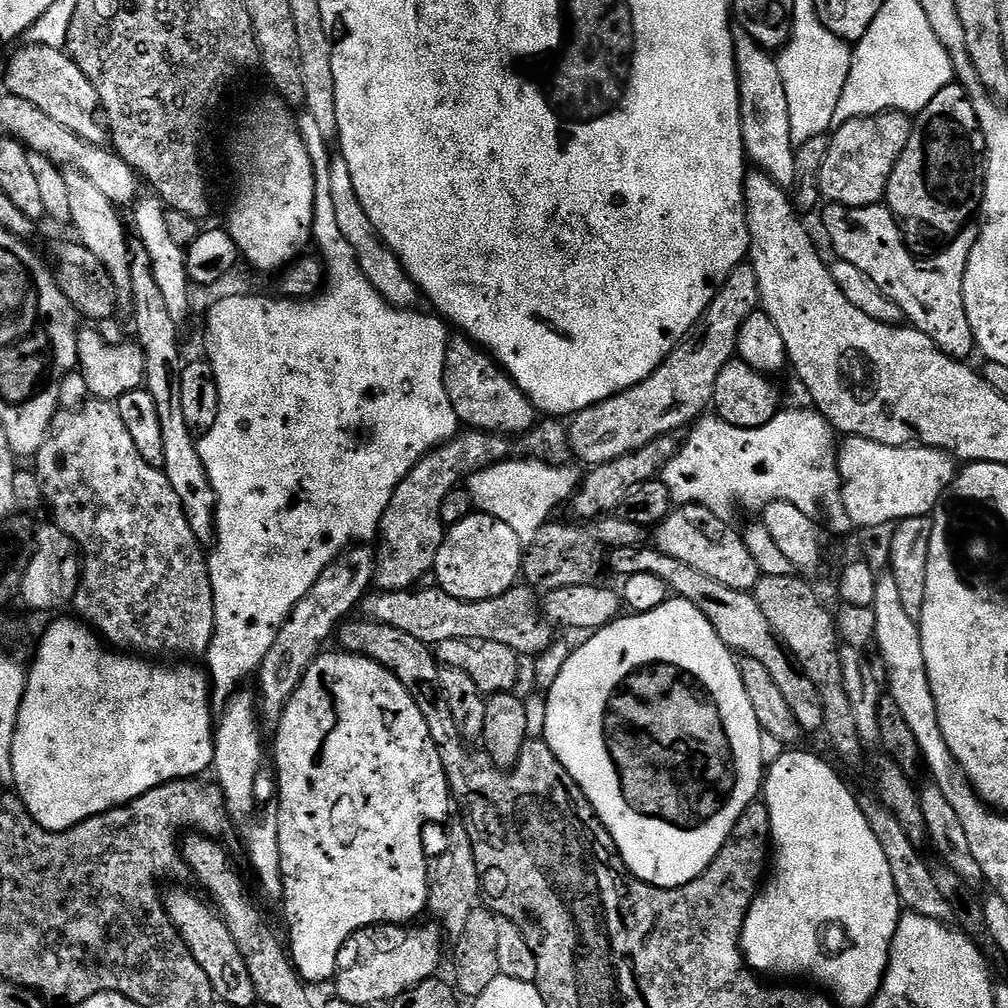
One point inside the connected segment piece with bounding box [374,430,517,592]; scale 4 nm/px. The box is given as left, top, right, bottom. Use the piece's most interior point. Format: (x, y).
(411, 532)

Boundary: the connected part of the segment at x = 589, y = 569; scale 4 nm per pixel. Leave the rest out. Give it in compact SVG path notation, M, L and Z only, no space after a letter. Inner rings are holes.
M549 522L540 527L532 544L522 556L522 580L527 587L541 593L559 588L597 583L600 571L606 568L606 552L593 538L591 531L567 528L564 524Z

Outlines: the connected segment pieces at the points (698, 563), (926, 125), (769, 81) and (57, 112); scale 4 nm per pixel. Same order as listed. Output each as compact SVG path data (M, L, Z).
M681 504L673 507L668 517L655 529L655 543L660 551L670 554L670 558L678 558L686 566L694 566L698 574L706 574L706 578L714 578L714 582L722 582L722 586L730 586L730 590L752 592L760 581L760 571L754 558L750 558L750 550L746 550L743 535L739 531L735 532L728 523L725 517L714 515L706 506Z
M947 84L938 90L938 94L934 94L934 98L930 98L928 105L915 117L910 142L906 142L906 150L902 150L888 179L886 207L892 211L892 219L900 227L900 235L908 245L909 253L935 253L969 227L968 219L982 208L985 163L984 135L974 114L972 99L963 84Z
M743 30L733 31L734 58L740 91L740 121L747 159L757 169L788 190L796 182L794 158L796 148L790 130L790 106L786 103L786 86L782 86L782 74L776 65L777 57L769 49L761 47Z
M42 45L20 46L4 72L4 84L8 87L5 88L7 95L34 102L34 106L38 106L42 114L50 114L50 118L54 118L58 126L66 126L66 130L70 130L88 144L105 143L106 128L102 123L98 94L86 74L78 70L67 51L48 49Z

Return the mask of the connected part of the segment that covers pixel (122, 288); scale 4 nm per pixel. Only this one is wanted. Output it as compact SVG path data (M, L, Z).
M75 170L64 172L64 181L66 182L66 191L70 194L70 221L71 227L76 227L79 243L90 250L102 264L104 269L110 274L110 278L116 287L117 297L121 301L131 301L131 266L129 257L130 238L124 234L124 226L120 222L117 205L106 198L106 194L101 194L94 184L88 178Z

